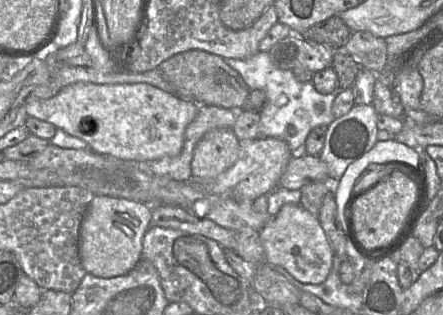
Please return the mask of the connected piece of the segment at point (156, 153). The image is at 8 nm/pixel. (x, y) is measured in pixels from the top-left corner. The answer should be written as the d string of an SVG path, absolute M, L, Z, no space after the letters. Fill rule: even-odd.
M148 83L69 84L52 98L30 97L25 103L28 117L53 124L84 140L90 150L125 161L142 162L176 156L183 148L187 126L197 117L200 105L182 100Z

